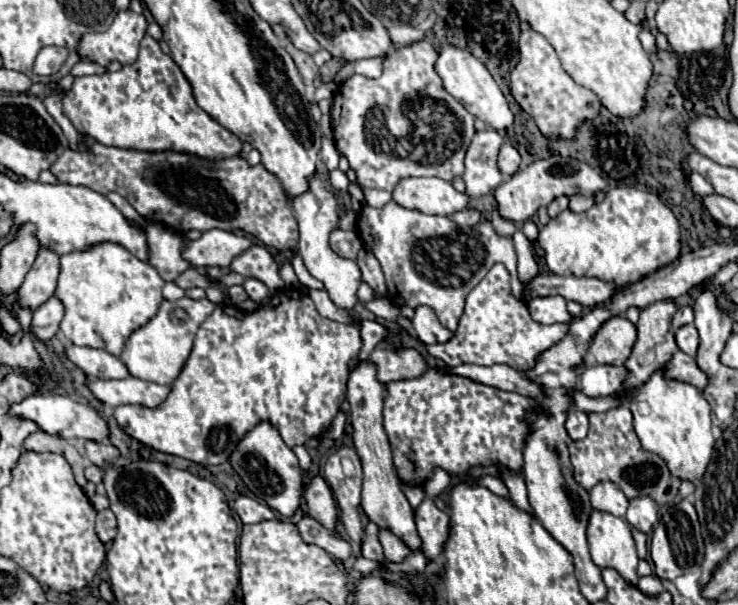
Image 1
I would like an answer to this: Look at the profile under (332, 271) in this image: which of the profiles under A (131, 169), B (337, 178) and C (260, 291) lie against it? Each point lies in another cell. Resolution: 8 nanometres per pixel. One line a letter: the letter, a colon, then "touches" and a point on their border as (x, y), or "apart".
A: touches (296, 222)
B: touches (328, 185)
C: apart

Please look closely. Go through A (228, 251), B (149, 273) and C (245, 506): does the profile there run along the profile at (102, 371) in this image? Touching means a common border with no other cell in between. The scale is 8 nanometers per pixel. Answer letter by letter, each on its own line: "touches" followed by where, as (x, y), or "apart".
A: apart
B: touches (95, 348)
C: apart

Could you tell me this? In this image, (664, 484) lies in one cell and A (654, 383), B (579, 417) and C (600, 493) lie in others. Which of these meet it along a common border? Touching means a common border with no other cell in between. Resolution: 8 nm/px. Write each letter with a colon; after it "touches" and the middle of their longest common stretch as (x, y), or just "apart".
A: touches (649, 450)
B: touches (586, 433)
C: touches (612, 482)

